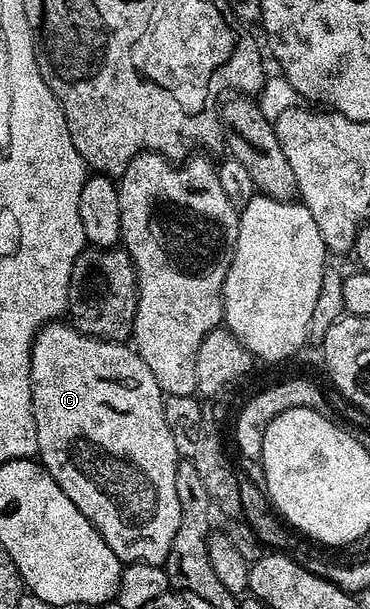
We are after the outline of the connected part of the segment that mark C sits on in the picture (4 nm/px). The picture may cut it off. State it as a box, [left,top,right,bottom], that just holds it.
[30,323,181,565]

